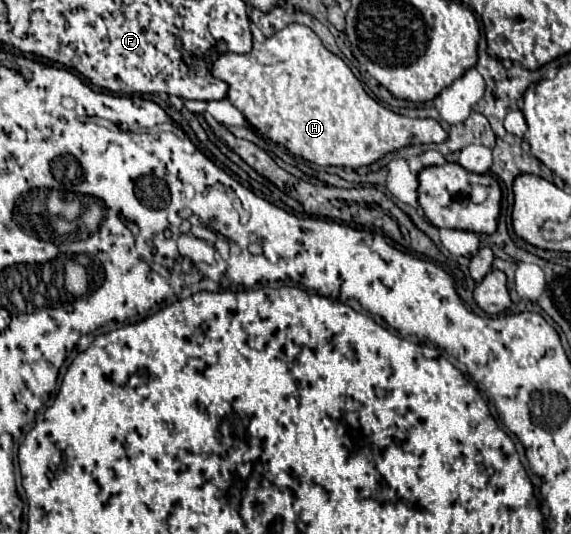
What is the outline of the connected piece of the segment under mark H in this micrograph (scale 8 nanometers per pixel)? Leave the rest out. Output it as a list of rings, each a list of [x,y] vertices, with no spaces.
[[[302,24],[286,26],[284,30],[266,38],[264,44],[254,42],[248,54],[220,54],[212,64],[212,76],[228,84],[228,102],[246,116],[252,128],[256,128],[264,138],[286,146],[294,156],[300,156],[318,166],[360,168],[408,144],[430,144],[446,140],[446,132],[436,120],[412,120],[394,114],[372,100],[364,92],[360,80],[344,64],[344,60],[328,52],[322,42],[318,42],[318,36]]]

